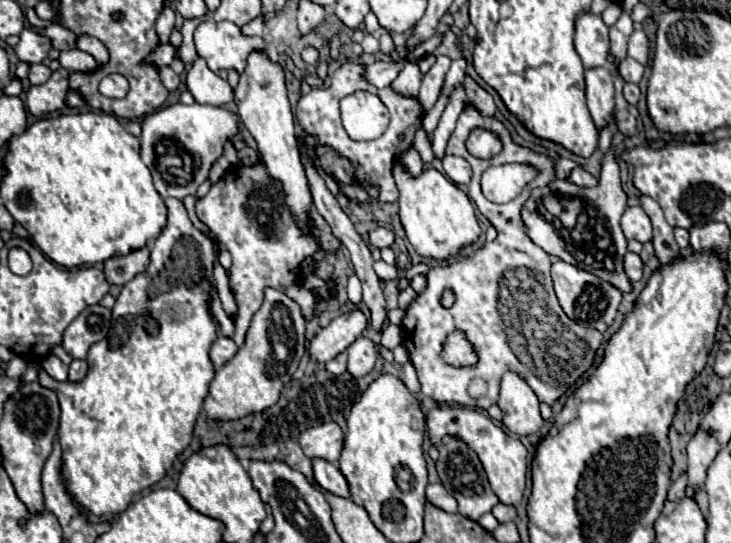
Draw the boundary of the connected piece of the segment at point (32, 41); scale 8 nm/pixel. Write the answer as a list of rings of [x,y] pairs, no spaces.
[[[25,28],[21,32],[21,40],[15,46],[17,58],[23,62],[41,62],[43,58],[47,58],[51,50],[51,40],[47,36],[41,36],[37,32],[31,32],[29,28]]]

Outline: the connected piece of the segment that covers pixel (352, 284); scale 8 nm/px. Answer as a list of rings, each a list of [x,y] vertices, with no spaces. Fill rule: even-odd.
[[[355,274],[349,278],[349,286],[347,286],[347,290],[349,290],[349,300],[357,306],[357,304],[361,302],[361,282],[357,280]]]

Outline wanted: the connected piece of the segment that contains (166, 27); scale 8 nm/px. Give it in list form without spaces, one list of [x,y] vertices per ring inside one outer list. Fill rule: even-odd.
[[[165,6],[163,12],[161,12],[161,16],[155,22],[155,32],[157,32],[159,44],[165,44],[169,40],[169,34],[173,30],[173,24],[175,24],[175,14],[173,14],[173,10],[169,6]]]

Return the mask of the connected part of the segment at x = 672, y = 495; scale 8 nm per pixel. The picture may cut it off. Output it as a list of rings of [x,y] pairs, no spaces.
[[[681,474],[669,488],[669,500],[677,500],[677,498],[683,498],[685,496],[685,474]]]

